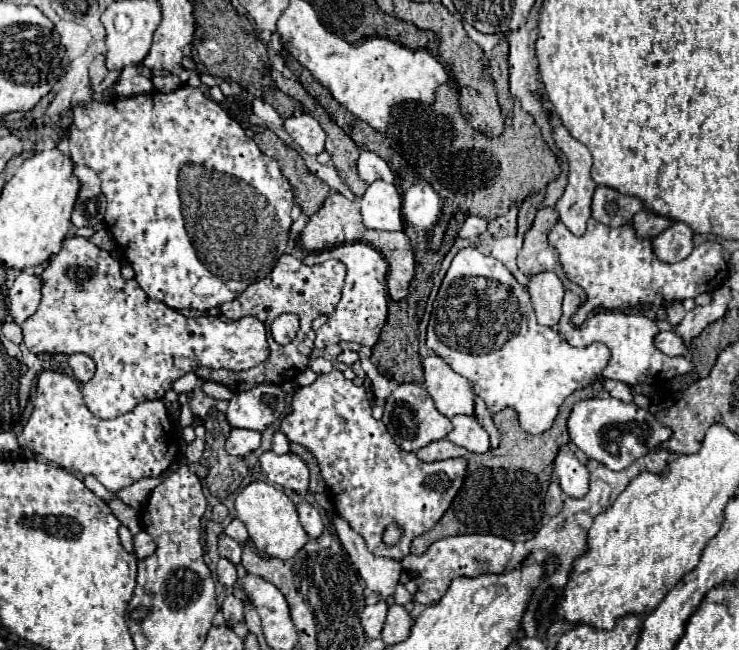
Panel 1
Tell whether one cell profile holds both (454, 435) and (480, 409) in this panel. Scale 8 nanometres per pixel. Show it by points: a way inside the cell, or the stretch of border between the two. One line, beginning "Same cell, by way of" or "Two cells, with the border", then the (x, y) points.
Two cells, with the border (474, 416), (476, 418), (476, 421), (478, 421), (478, 423), (480, 423), (480, 425), (486, 430), (486, 433), (488, 433), (491, 448)

